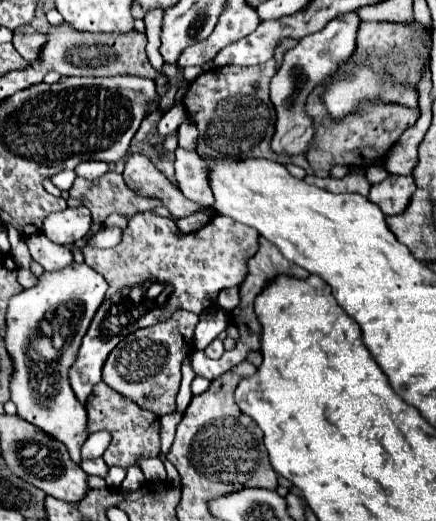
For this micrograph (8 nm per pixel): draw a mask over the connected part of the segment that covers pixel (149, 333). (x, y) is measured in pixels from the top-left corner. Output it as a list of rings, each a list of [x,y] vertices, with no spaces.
[[[176,311],[170,319],[156,323],[154,327],[138,329],[122,339],[108,355],[102,381],[114,391],[138,403],[142,409],[156,413],[158,417],[176,411],[176,393],[180,387],[180,367],[182,361],[194,351],[194,327],[198,325],[198,315],[188,311]]]

